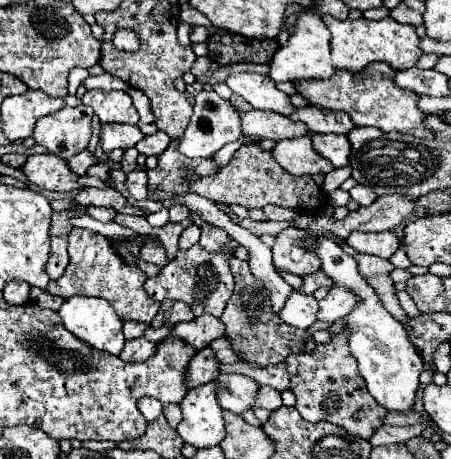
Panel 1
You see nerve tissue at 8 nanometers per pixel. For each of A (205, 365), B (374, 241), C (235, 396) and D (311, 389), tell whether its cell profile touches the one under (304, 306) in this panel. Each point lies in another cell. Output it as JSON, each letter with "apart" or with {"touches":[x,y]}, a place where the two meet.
{"A":"apart","B":"apart","C":"apart","D":"apart"}

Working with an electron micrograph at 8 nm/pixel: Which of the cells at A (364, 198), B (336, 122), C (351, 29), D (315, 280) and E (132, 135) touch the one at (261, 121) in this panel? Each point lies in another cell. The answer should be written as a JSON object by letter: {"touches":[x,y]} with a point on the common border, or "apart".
{"A":"apart","B":{"touches":[303,124]},"C":"apart","D":"apart","E":"apart"}

